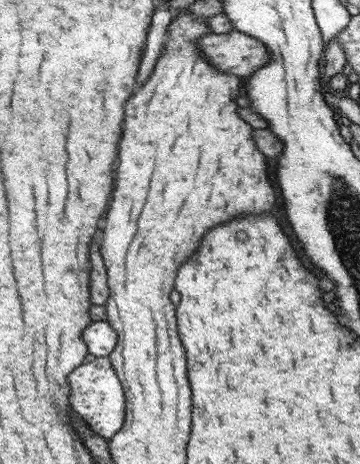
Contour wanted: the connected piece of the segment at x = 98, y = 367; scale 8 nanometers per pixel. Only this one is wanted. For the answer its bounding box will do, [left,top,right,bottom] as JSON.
[68,357,125,439]

